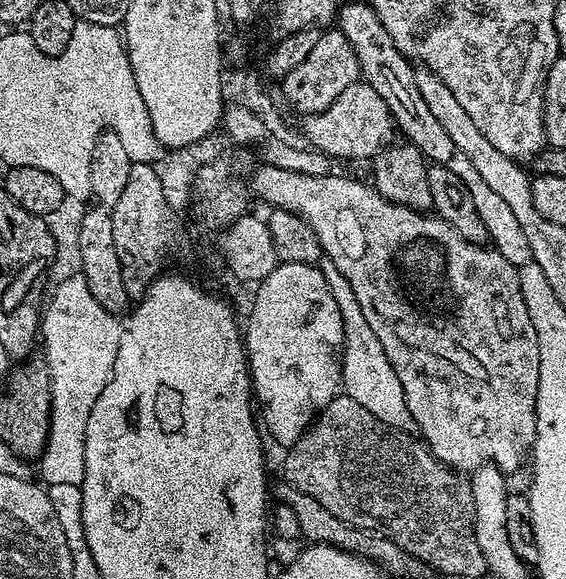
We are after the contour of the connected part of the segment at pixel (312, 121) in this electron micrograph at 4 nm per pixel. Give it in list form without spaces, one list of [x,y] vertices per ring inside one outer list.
[[[363,83],[348,85],[330,107],[321,113],[309,113],[303,118],[304,137],[311,148],[327,157],[365,157],[371,159],[393,140],[394,122],[382,95]]]

